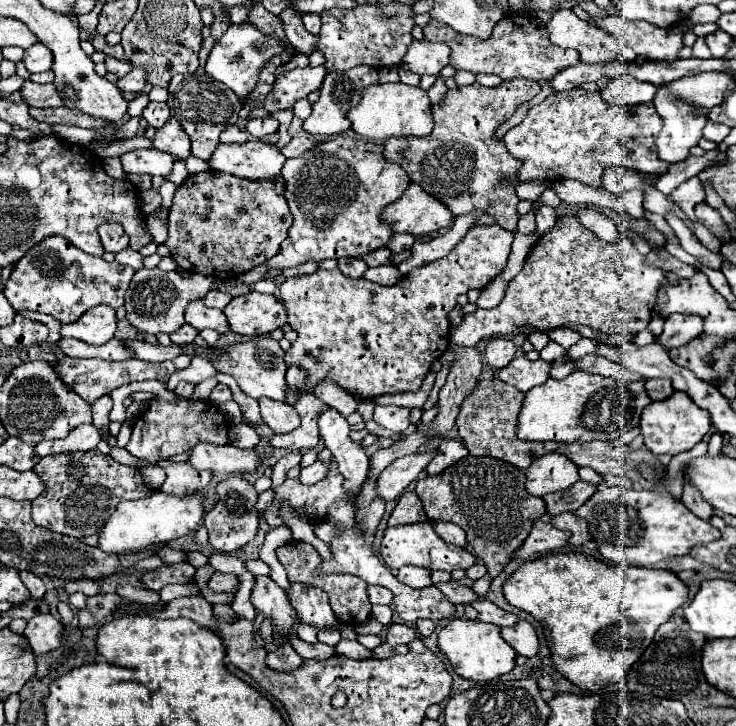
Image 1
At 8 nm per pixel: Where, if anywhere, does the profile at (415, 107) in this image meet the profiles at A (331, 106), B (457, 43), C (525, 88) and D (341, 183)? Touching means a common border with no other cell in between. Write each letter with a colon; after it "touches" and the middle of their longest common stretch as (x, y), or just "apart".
A: touches (358, 104)
B: apart
C: touches (416, 135)
D: touches (366, 138)

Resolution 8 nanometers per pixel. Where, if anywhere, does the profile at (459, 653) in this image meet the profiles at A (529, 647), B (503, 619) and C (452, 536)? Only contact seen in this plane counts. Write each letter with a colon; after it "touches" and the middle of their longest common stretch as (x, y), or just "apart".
A: touches (508, 642)
B: touches (489, 622)
C: apart

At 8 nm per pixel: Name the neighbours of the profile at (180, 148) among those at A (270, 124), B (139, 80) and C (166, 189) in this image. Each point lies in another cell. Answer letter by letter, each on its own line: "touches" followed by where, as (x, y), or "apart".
A: apart
B: apart
C: apart

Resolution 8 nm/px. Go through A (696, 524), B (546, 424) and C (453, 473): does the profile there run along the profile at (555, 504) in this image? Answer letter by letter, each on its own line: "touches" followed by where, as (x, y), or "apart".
A: touches (587, 500)
B: apart
C: touches (544, 504)

